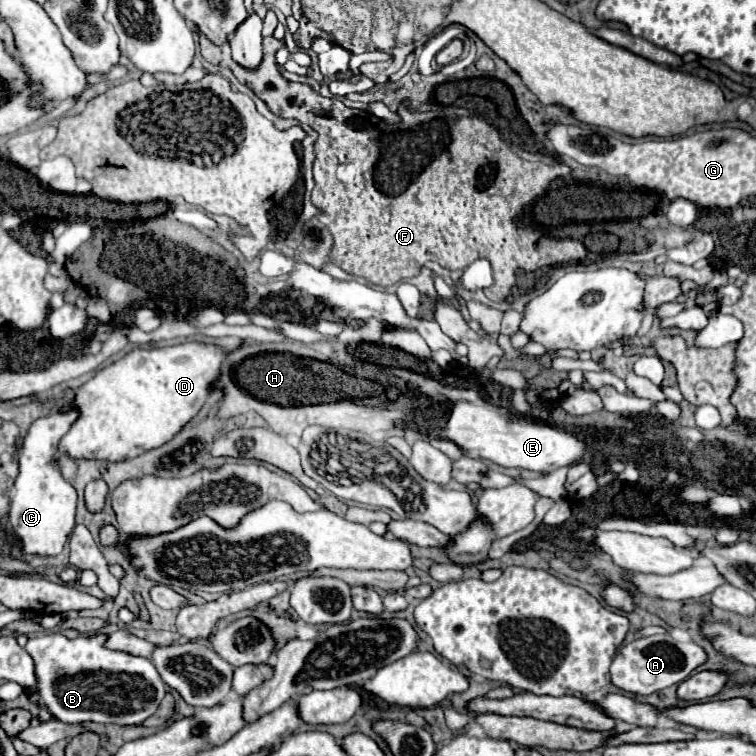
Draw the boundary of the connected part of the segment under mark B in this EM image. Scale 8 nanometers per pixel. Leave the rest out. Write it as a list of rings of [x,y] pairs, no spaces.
[[[45,633],[27,641],[25,651],[35,661],[39,675],[39,695],[53,717],[67,725],[113,723],[141,725],[151,717],[165,697],[165,681],[155,665],[145,657],[133,657],[103,647],[107,635],[77,635],[67,639],[59,633]]]

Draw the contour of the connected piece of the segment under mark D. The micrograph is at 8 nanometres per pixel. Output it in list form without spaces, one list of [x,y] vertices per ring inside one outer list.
[[[179,343],[169,347],[133,349],[123,359],[107,365],[105,369],[97,371],[89,381],[85,381],[75,391],[75,399],[71,405],[59,407],[59,411],[67,411],[71,407],[79,411],[79,417],[59,443],[59,455],[71,459],[101,459],[109,463],[121,463],[165,445],[203,407],[225,355],[225,351],[217,351],[213,345],[207,343]]]

